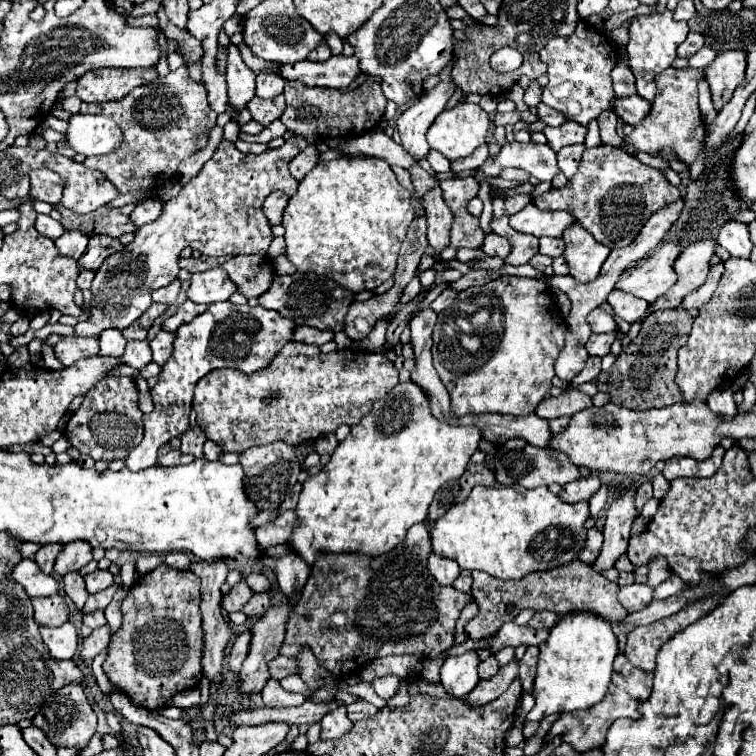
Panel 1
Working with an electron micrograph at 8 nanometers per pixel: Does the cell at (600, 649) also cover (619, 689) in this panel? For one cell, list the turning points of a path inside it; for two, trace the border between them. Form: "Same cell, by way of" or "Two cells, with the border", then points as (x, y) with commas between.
Two cells, with the border (570, 712), (593, 708), (593, 705), (597, 705), (597, 703), (604, 700), (611, 684), (611, 677), (613, 676), (613, 663), (615, 657), (620, 652)

